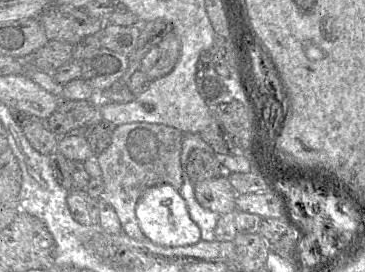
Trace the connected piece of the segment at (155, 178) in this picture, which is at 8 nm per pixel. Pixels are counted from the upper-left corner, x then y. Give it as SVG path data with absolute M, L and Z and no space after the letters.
M135 122L115 127L107 149L95 157L104 181L102 198L115 210L122 232L134 240L143 240L136 218L136 205L142 194L159 184L170 184L180 190L183 184L181 151L184 134L163 124Z

